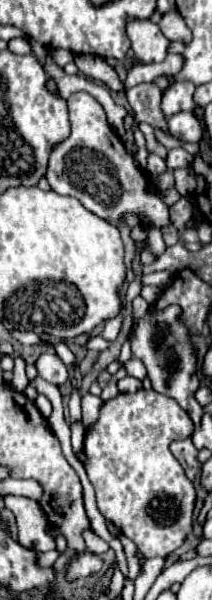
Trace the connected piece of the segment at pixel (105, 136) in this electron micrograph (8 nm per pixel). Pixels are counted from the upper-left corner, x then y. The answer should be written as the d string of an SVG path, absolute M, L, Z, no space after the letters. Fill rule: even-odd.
M73 93L67 99L71 135L59 143L49 159L47 181L51 189L59 195L69 195L79 199L91 213L105 221L125 221L125 213L139 217L145 215L147 225L163 229L169 225L169 207L163 203L161 195L149 191L149 175L139 169L133 161L133 155L127 153L121 139L109 129L103 107L89 93Z

